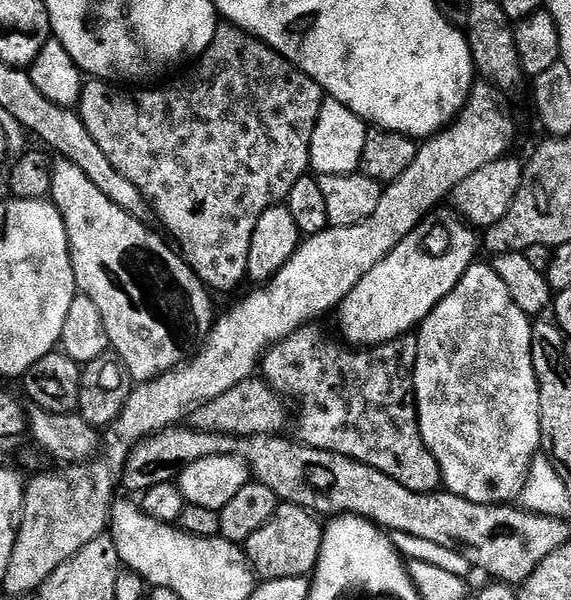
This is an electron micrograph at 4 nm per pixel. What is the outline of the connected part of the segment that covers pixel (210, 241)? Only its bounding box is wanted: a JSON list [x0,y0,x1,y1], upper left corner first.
[76,23,324,290]

